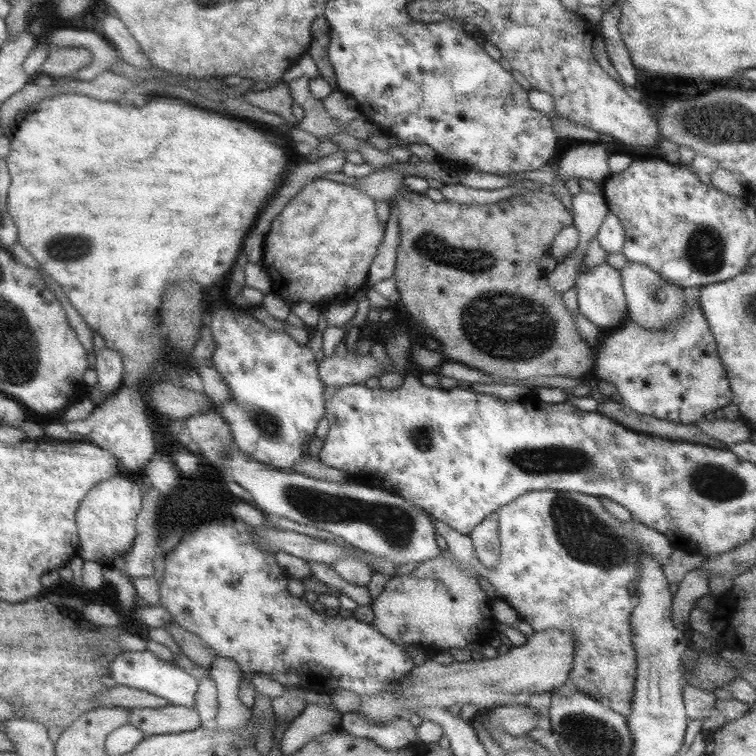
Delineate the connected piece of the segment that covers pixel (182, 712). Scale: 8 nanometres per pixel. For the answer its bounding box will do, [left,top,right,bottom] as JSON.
[129,704,201,735]

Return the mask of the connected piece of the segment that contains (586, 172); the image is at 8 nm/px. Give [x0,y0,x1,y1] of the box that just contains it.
[557,141,611,185]

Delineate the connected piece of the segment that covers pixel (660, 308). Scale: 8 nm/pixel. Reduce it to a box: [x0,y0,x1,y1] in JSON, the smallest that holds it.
[621,262,687,330]

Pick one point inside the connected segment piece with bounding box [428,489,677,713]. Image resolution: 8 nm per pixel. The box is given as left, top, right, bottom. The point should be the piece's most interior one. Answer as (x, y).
(566, 562)

